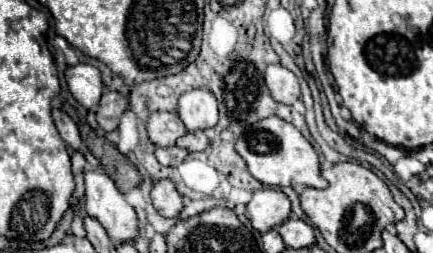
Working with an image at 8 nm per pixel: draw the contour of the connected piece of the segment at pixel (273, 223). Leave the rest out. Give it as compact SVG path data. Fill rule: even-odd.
M280 189L254 191L252 201L246 205L246 217L256 231L266 233L288 221L290 199Z

